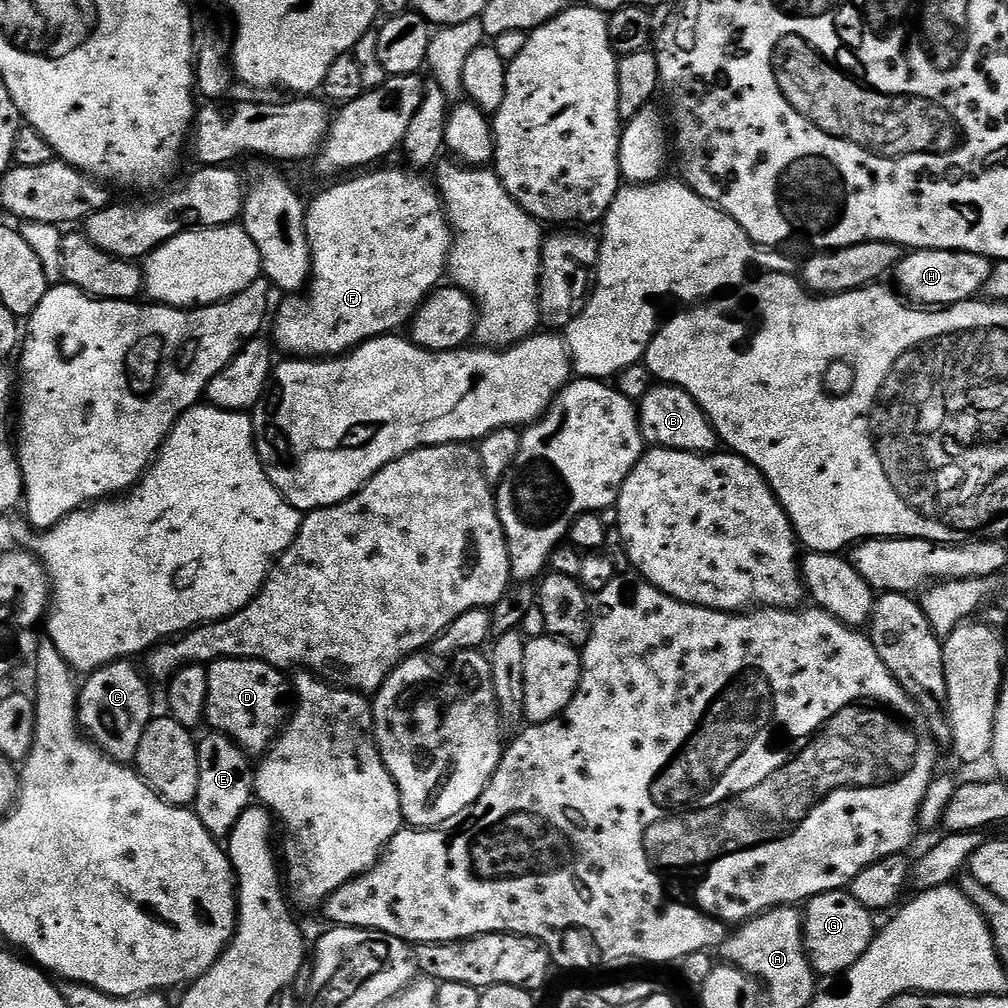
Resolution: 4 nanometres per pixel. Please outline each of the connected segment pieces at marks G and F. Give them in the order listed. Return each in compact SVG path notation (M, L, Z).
M851 891L823 892L807 901L802 912L804 922L804 952L808 962L817 977L835 978L841 972L850 970L862 954L872 944L874 927L872 928L873 913L869 912L862 902L858 902Z
M396 168L372 171L376 170L341 179L341 184L318 193L307 205L304 217L312 251L312 275L306 292L312 296L289 295L277 312L275 309L276 325L271 339L284 354L296 358L335 358L367 340L395 333L411 321L424 305L424 299L445 279L453 234L439 188L424 174L399 172Z

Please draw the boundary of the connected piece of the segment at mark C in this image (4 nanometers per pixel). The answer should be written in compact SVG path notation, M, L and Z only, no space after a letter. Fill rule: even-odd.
M126 659L102 666L85 679L88 681L78 692L78 719L84 735L110 758L126 765L135 761L142 734L146 734L146 726L154 718L149 681L132 664L131 659Z

